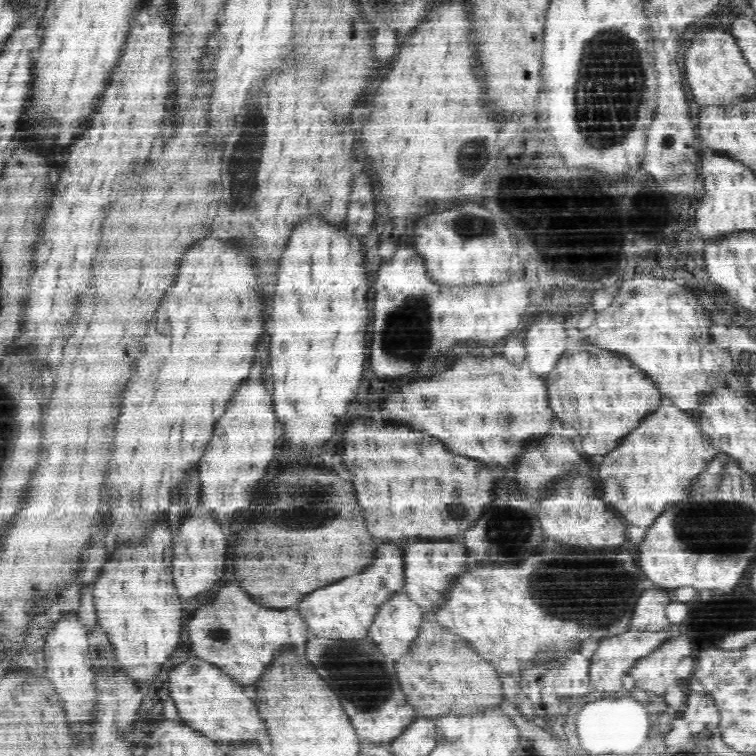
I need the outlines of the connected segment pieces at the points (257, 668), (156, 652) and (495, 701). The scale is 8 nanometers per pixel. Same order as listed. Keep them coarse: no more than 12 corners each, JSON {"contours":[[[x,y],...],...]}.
{"contours":[[[224,588],[188,624],[194,654],[256,684],[308,642],[298,610]],[[172,536],[112,552],[93,586],[118,672],[154,684],[182,636]],[[431,618],[396,662],[418,716],[500,709],[504,685]]]}

